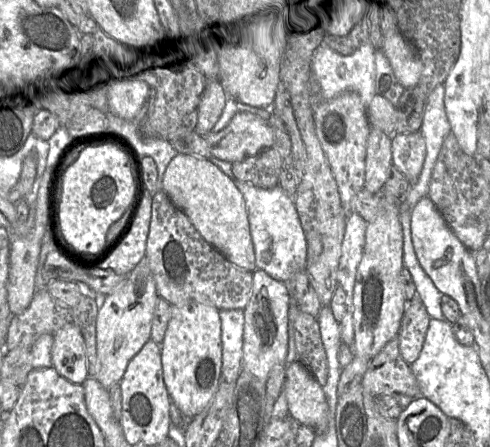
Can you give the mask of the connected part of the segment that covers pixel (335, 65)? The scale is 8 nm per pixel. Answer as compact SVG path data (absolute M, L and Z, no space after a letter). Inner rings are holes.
M365 41L350 55L340 55L331 51L327 46L319 46L315 49L311 66L325 101L342 92L352 90L359 94L366 107L368 107L375 95L386 98L396 106L405 90L395 77L385 54L379 47L374 47L370 41Z

